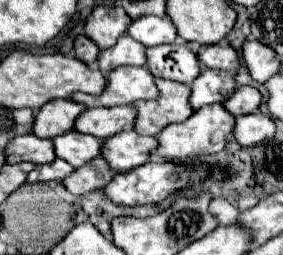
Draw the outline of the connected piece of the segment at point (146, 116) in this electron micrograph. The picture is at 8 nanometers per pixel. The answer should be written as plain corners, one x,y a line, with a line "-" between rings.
160,78
156,86
160,88
160,100
140,100
140,104
134,104
134,108
138,108
134,124
138,134
158,136
168,124
184,122
194,114
188,102
190,88
186,84

